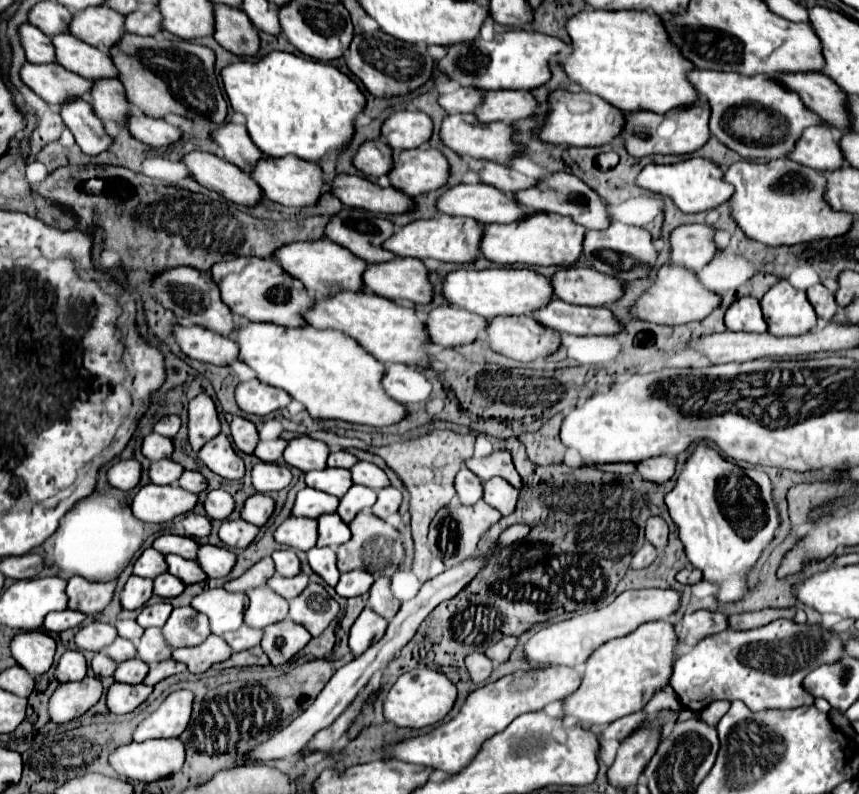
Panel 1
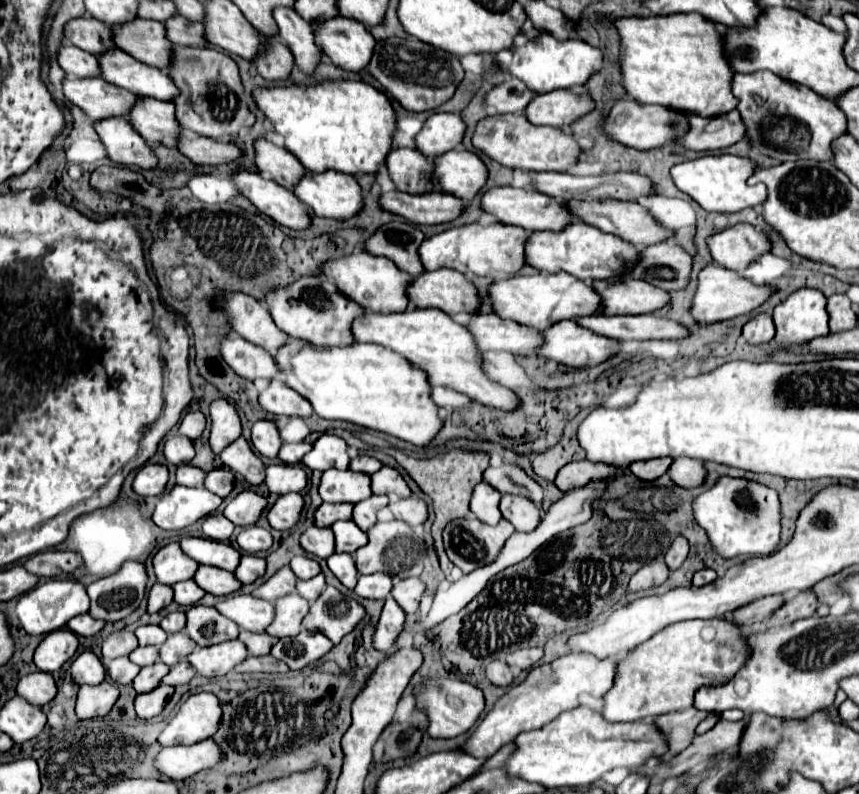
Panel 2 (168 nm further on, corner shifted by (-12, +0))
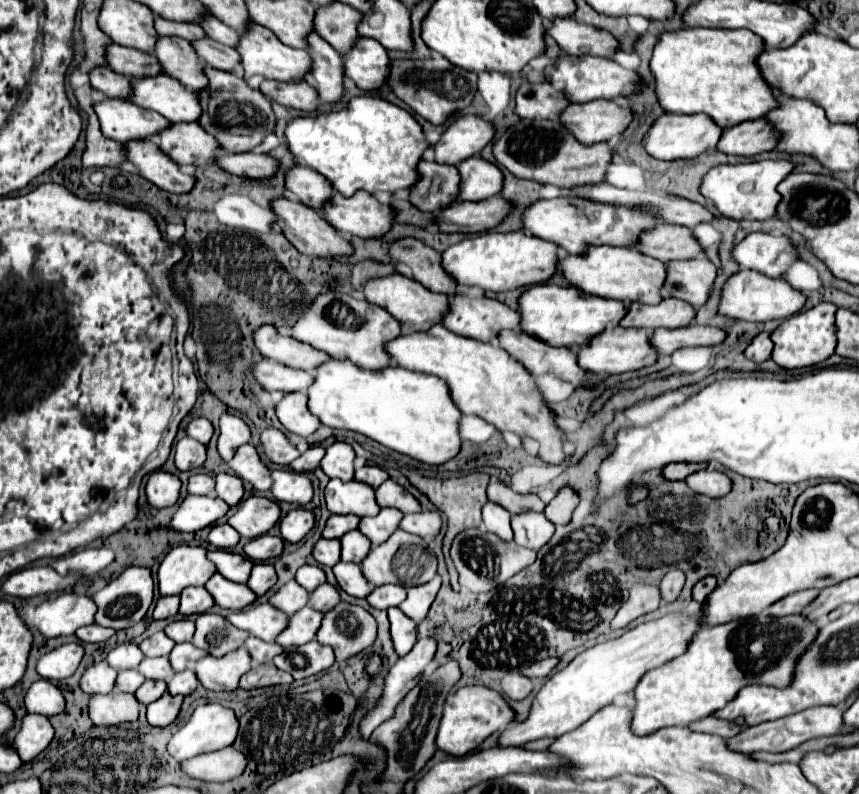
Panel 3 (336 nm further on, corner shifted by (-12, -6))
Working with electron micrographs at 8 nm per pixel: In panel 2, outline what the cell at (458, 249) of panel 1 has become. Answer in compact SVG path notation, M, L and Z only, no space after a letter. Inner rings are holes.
M479 222L453 226L449 230L443 230L439 234L433 234L425 238L419 246L419 258L423 262L425 270L437 270L441 266L469 272L477 276L489 276L491 272L501 274L515 274L523 264L523 244L527 240L527 232L519 226L507 226L507 224L489 224L481 226Z

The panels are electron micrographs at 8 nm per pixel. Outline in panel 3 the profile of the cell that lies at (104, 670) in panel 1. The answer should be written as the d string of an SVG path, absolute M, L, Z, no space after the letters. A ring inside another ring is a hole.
M121 670L117 676L117 690L119 692L135 692L145 678L137 670Z

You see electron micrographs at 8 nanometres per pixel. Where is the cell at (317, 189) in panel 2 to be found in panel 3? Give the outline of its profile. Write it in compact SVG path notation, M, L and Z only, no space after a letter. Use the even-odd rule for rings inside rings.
M363 190L351 198L335 192L333 200L325 202L321 212L343 236L357 238L385 236L393 228L397 216L389 204L381 204L375 196Z

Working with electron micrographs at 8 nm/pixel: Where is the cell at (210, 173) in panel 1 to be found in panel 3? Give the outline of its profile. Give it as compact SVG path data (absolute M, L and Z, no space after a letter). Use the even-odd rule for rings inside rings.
M277 198L271 204L271 210L277 216L277 226L283 230L285 238L305 256L315 256L315 258L323 258L323 260L331 260L335 256L351 256L353 254L353 246L349 240L345 240L343 236L339 236L339 232L335 228L331 228L331 224L327 224L327 220L323 220L323 216L319 216L317 210L307 208L301 202L293 202L287 198Z

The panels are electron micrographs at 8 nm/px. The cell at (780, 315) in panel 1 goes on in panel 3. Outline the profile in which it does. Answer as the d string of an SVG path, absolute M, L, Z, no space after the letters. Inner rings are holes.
M823 302L811 310L799 312L779 324L779 328L771 334L771 340L775 344L773 348L773 360L777 366L785 370L797 370L797 368L809 368L823 360L827 360L835 352L837 344L837 328L835 328L835 304Z

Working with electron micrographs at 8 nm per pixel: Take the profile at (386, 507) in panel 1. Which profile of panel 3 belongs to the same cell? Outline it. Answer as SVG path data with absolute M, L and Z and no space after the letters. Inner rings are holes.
M421 512L421 514L405 514L401 520L401 528L421 538L435 538L441 530L441 514L439 512Z

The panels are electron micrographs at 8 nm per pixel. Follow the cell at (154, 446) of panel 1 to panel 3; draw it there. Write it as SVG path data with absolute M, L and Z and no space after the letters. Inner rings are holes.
M185 436L183 440L177 442L175 450L175 464L179 470L195 470L201 468L207 458L207 448L199 444L197 440Z

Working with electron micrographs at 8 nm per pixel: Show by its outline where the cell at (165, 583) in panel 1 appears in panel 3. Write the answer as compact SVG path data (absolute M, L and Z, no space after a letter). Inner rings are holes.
M185 588L181 592L181 608L179 614L191 616L191 614L203 614L215 606L211 594L205 588Z

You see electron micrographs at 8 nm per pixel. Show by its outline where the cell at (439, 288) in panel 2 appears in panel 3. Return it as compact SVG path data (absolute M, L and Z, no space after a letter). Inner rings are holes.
M467 294L449 296L449 312L443 326L451 332L481 342L491 342L501 330L519 330L519 312L491 298L469 298Z

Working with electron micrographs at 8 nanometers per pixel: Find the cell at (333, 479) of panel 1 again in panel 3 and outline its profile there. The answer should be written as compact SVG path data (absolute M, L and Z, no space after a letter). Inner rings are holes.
M329 480L325 488L325 500L331 514L355 514L363 518L375 516L381 510L379 504L375 502L375 490L369 484L357 480Z

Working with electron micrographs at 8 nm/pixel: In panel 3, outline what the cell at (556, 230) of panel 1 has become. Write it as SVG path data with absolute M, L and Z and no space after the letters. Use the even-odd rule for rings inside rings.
M589 246L581 256L567 256L557 266L563 270L565 278L595 296L601 298L615 298L625 302L645 302L645 304L659 304L663 300L663 280L667 278L667 264L635 250L635 248L613 248L613 246Z

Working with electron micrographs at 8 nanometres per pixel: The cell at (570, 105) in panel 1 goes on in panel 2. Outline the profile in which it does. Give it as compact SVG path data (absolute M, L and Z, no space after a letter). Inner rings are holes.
M621 98L609 110L609 116L603 122L603 132L607 138L625 144L637 150L651 150L659 148L667 142L673 142L683 132L687 132L687 118L681 112L673 112L663 106L641 106L629 98Z

